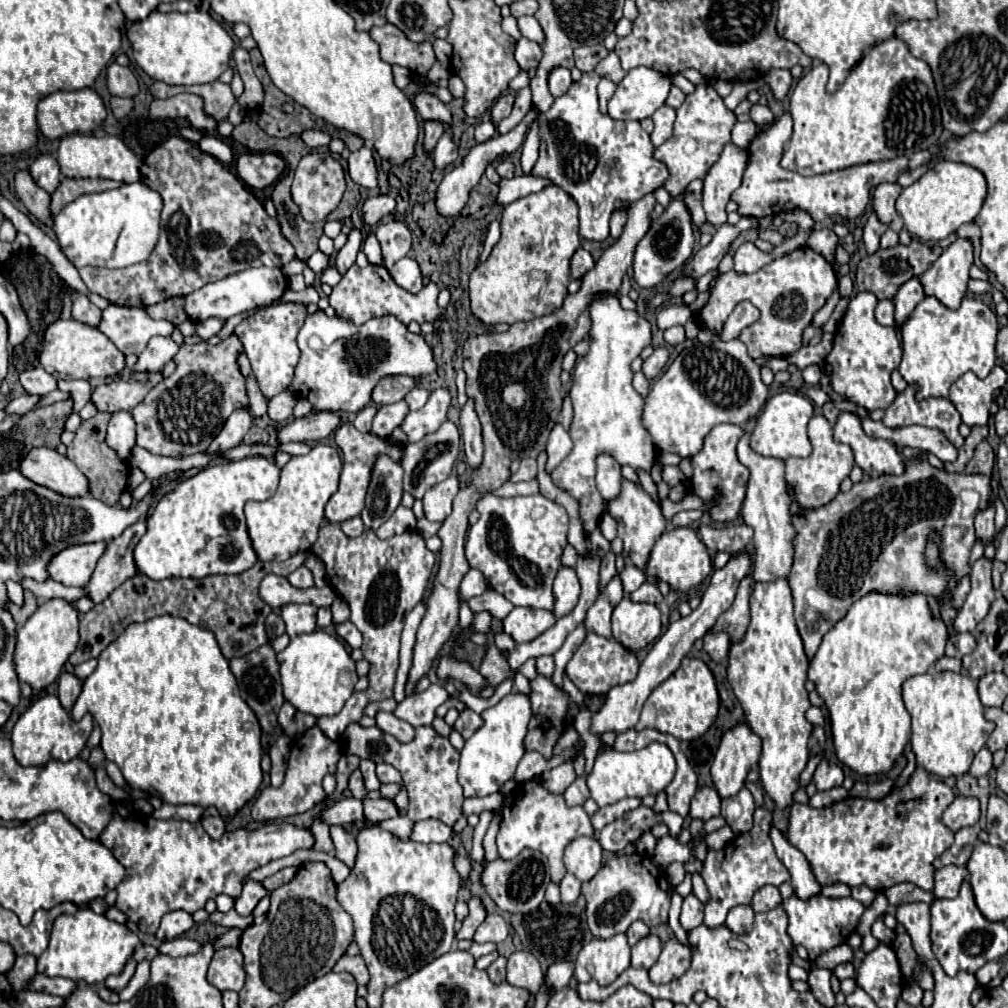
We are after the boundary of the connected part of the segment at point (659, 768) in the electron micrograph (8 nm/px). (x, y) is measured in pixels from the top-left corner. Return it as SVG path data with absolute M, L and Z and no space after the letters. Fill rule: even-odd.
M651 743L645 749L637 749L631 753L621 751L603 751L597 755L591 775L587 777L587 787L591 791L591 799L599 805L611 805L625 797L637 797L643 799L645 795L657 795L663 791L675 775L675 757L667 745Z

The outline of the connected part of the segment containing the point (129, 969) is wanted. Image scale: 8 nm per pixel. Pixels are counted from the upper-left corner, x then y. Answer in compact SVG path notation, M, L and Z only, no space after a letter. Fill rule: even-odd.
M129 959L129 963L125 965L125 969L123 969L123 973L121 975L111 975L107 981L105 981L105 987L109 987L111 991L121 991L129 981L131 981L131 977L133 977L133 973L135 973L135 967L137 967L137 961L135 959Z

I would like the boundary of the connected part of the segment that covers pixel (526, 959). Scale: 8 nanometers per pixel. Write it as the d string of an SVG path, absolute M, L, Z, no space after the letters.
M515 951L507 959L507 981L515 987L537 993L543 983L543 971L537 957L533 957L533 953L529 951Z

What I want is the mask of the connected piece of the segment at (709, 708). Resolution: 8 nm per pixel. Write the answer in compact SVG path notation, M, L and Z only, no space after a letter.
M685 657L681 661L681 667L651 691L635 729L641 731L651 727L661 733L669 733L679 741L693 741L699 739L713 725L717 711L719 711L719 693L713 673L701 659Z

